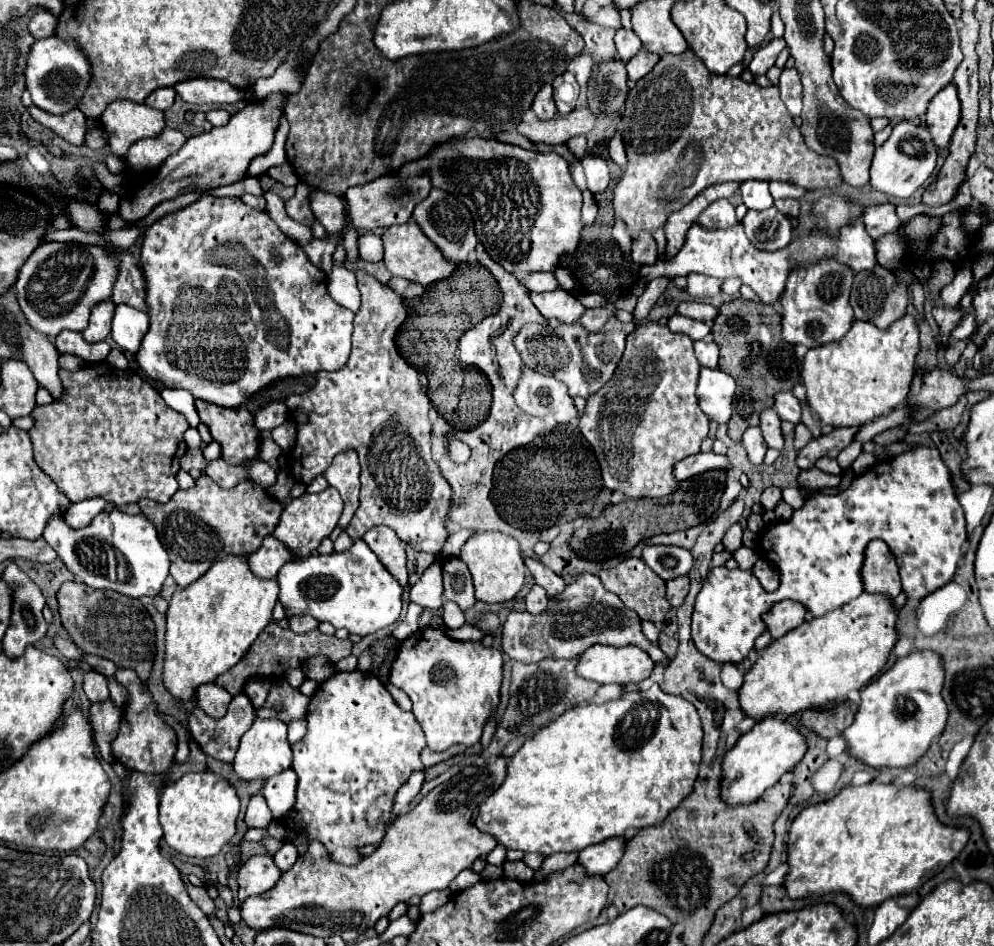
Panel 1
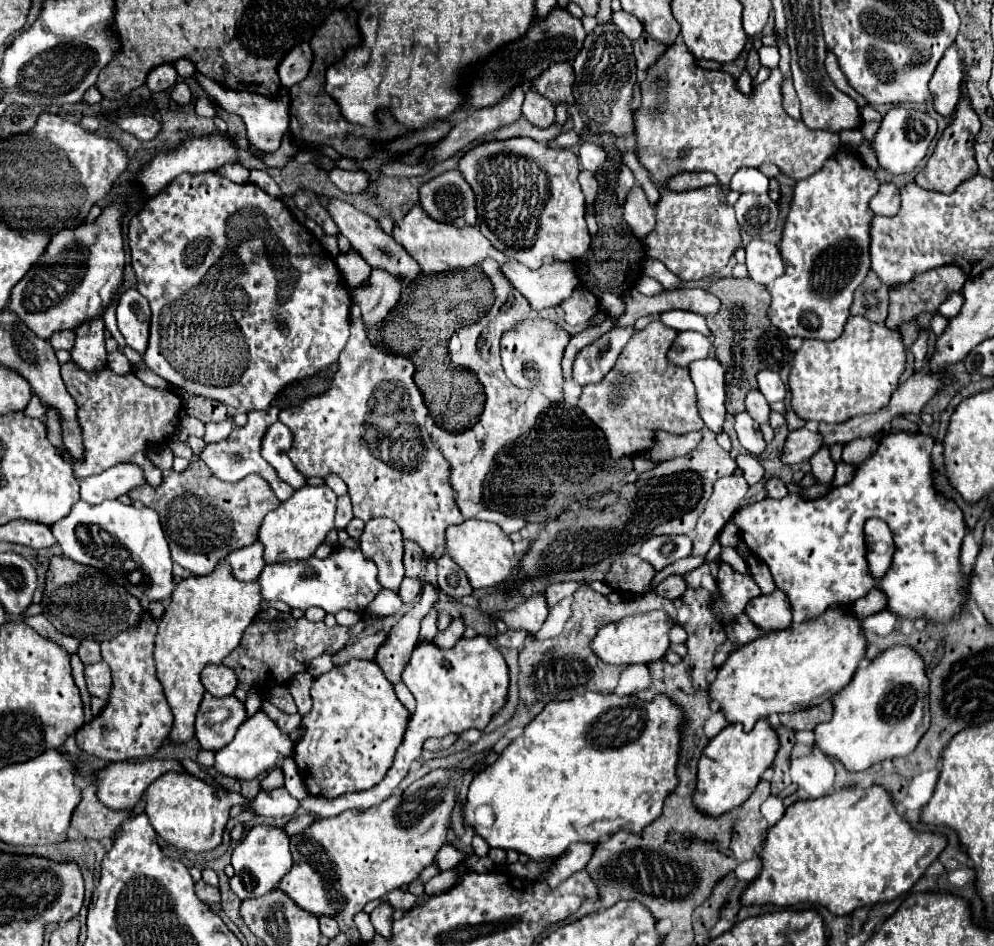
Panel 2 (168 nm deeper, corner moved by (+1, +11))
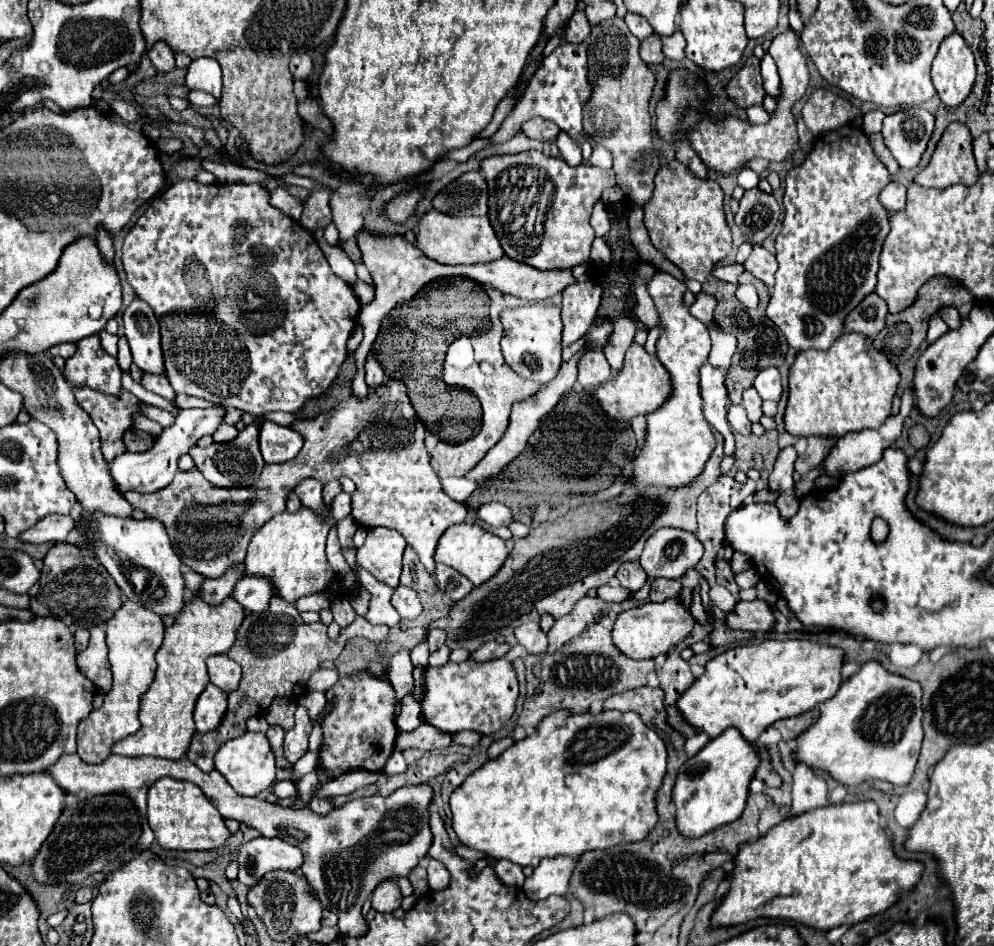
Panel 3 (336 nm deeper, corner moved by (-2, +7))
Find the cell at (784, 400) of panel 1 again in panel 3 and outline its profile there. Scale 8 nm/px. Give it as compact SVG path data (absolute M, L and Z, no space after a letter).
M764 368L758 372L754 380L754 388L758 390L762 400L774 400L778 402L782 396L782 384L780 384L780 374L776 368Z

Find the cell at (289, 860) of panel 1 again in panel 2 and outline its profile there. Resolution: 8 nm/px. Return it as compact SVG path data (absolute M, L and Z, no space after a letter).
M297 812L297 814L293 814L293 816L289 818L289 822L285 824L285 830L287 830L289 836L293 836L293 834L305 830L307 824L313 824L313 820L315 820L315 816L311 816L311 814L307 814L307 812Z

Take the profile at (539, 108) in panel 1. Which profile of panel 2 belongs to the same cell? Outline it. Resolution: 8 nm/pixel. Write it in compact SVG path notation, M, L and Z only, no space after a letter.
M529 90L523 102L523 116L539 128L547 128L555 122L555 108L551 102L543 96L539 96L535 90Z

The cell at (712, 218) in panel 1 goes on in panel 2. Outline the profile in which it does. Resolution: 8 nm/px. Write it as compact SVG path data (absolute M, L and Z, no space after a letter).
M663 184L659 186L659 192L661 196L655 204L657 224L643 240L647 254L661 260L683 282L699 280L719 272L741 246L735 210L733 206L727 206L721 188L715 184L707 188L675 192Z

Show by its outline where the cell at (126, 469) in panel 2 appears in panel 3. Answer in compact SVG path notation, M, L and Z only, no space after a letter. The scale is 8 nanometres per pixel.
M222 408L180 410L178 416L176 416L174 426L166 428L156 438L156 444L148 452L140 452L140 454L126 452L126 454L118 456L118 460L114 460L110 464L110 474L112 474L112 480L116 484L116 490L120 494L126 494L130 490L142 492L142 494L152 494L152 492L158 492L158 490L166 488L170 484L170 480L174 478L174 474L178 472L178 458L182 454L186 454L188 448L194 446L202 436L212 434L218 428L218 424L222 422L222 416L224 416Z

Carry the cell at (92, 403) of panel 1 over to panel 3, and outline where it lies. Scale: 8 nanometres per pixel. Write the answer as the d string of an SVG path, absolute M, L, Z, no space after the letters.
M78 386L76 388L76 398L78 398L78 404L86 410L86 414L92 418L92 422L94 422L94 426L100 430L100 442L102 442L102 456L104 456L104 460L106 462L112 462L114 458L118 458L120 454L124 454L126 452L126 446L124 446L124 434L128 432L128 430L132 430L132 426L134 426L134 420L132 420L132 416L136 414L136 412L142 412L142 408L140 408L140 404L142 404L142 400L138 400L134 394L130 394L128 390L124 390L122 388L122 392L120 394L104 394L104 392L94 392L92 388L88 388L88 386Z

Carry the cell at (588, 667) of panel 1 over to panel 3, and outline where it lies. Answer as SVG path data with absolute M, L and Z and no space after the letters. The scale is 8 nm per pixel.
M666 600L660 604L648 602L638 608L630 608L622 612L616 618L614 630L612 630L612 640L614 646L630 660L650 660L656 658L658 654L668 654L678 642L682 642L694 626L694 618L680 604L680 600Z

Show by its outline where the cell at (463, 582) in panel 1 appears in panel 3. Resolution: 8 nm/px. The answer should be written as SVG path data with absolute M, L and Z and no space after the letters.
M436 564L436 582L438 582L438 588L442 590L442 594L452 602L462 600L474 588L474 584L470 584L470 580L466 580L466 576L462 576L458 570L454 570L446 564Z

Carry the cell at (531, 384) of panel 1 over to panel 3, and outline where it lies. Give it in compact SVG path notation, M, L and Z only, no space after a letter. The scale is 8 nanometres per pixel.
M530 304L514 310L506 310L502 314L504 336L502 336L502 354L510 368L520 378L538 382L546 386L558 374L562 362L562 320L560 308L552 304Z

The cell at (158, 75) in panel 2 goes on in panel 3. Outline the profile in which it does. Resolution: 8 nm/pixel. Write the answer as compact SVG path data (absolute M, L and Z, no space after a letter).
M154 44L152 52L148 56L150 56L150 60L152 60L158 74L168 74L176 68L174 54L170 52L170 48L166 48L166 44Z

